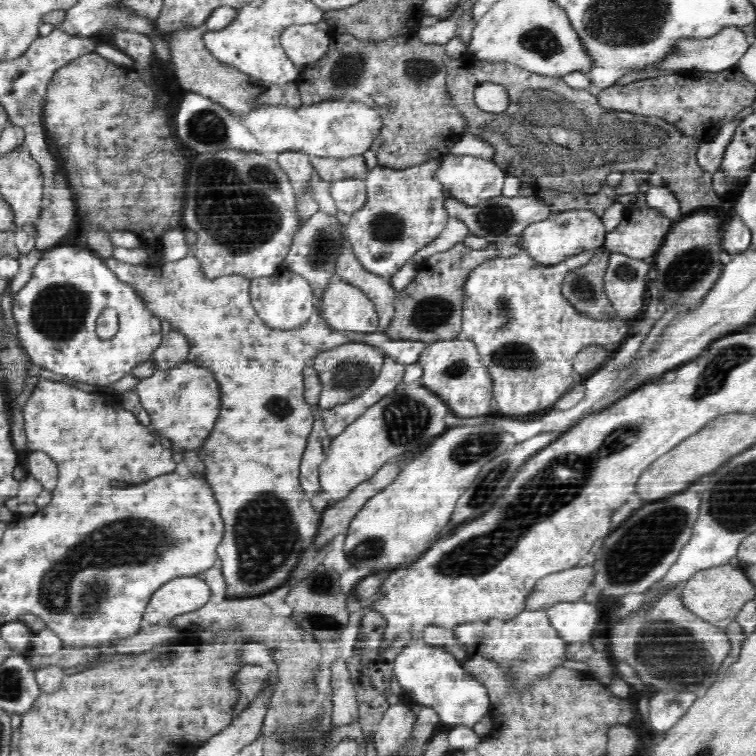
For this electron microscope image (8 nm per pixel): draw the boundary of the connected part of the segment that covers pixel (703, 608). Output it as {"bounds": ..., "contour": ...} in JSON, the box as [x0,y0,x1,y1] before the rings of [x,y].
{"bounds":[680,563,755,630],"contour":[[[726,563],[704,569],[691,576],[684,583],[680,600],[684,603],[684,607],[697,614],[702,620],[724,630],[743,610],[744,604],[754,598],[755,585],[747,577],[742,566],[734,568],[730,563]]]}

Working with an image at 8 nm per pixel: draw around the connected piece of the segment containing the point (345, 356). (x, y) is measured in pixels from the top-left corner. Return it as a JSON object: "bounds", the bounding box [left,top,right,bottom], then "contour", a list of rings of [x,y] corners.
{"bounds":[310,341,385,408],"contour":[[[362,341],[349,342],[319,352],[310,361],[313,370],[320,375],[321,395],[317,408],[334,408],[360,396],[360,393],[364,392],[365,388],[368,388],[380,374],[384,356],[385,352],[381,348]]]}

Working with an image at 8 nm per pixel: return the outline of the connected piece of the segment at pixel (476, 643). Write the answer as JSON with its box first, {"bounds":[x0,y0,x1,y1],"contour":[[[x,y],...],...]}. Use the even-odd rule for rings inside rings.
{"bounds":[454,609,588,693],"contour":[[[543,609],[524,610],[512,620],[486,620],[482,622],[466,622],[454,628],[456,639],[464,643],[470,659],[474,656],[486,656],[498,662],[509,674],[516,676],[515,690],[522,693],[530,682],[548,674],[556,666],[566,666],[572,670],[588,670],[582,662],[572,662],[566,658],[566,645],[558,636],[557,630],[550,624],[550,619]],[[556,664],[556,666],[554,666]]]}

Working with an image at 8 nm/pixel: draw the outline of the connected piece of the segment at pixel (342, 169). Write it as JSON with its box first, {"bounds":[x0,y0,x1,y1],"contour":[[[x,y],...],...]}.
{"bounds":[309,154,369,182],"contour":[[[363,154],[350,156],[350,158],[322,158],[309,155],[309,159],[315,174],[318,174],[318,177],[326,182],[345,180],[348,177],[361,179],[369,172]]]}

